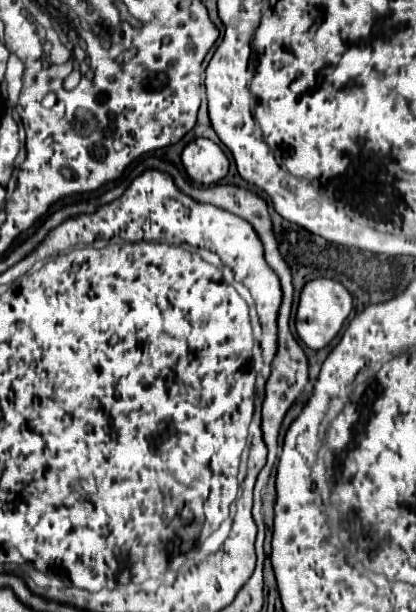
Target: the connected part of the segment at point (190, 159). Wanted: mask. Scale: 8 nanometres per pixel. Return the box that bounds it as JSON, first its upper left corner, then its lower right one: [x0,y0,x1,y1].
[182,138,228,186]

